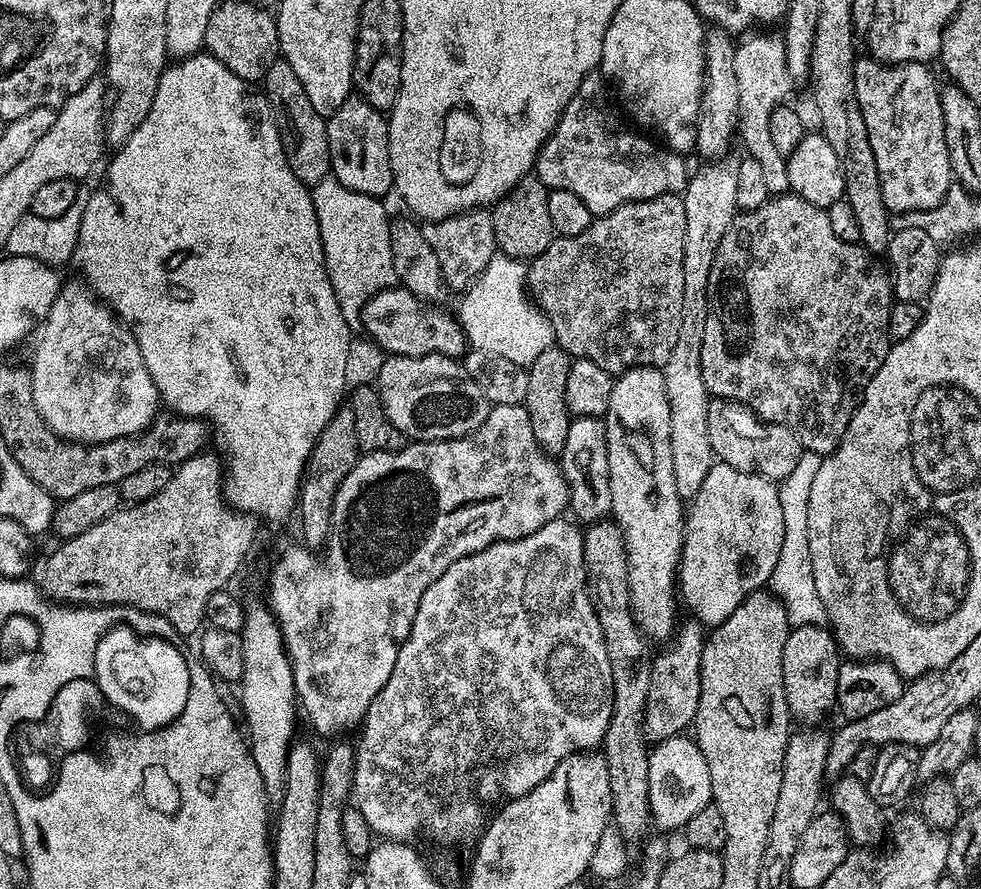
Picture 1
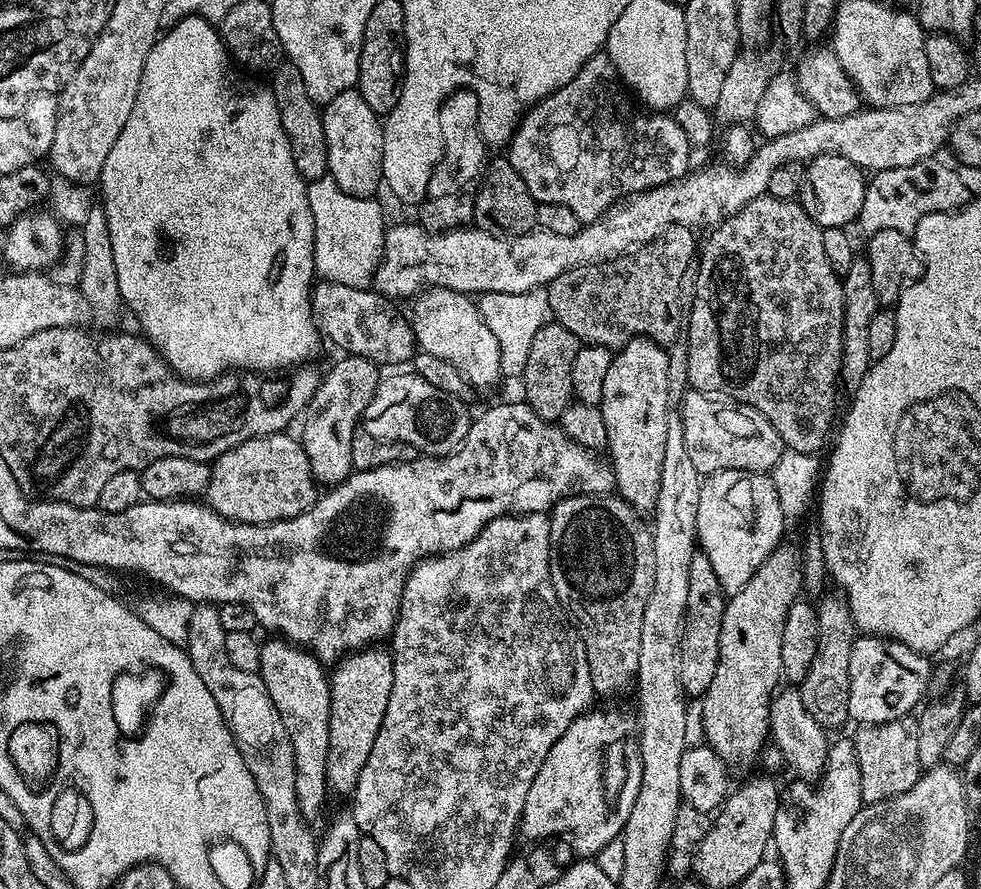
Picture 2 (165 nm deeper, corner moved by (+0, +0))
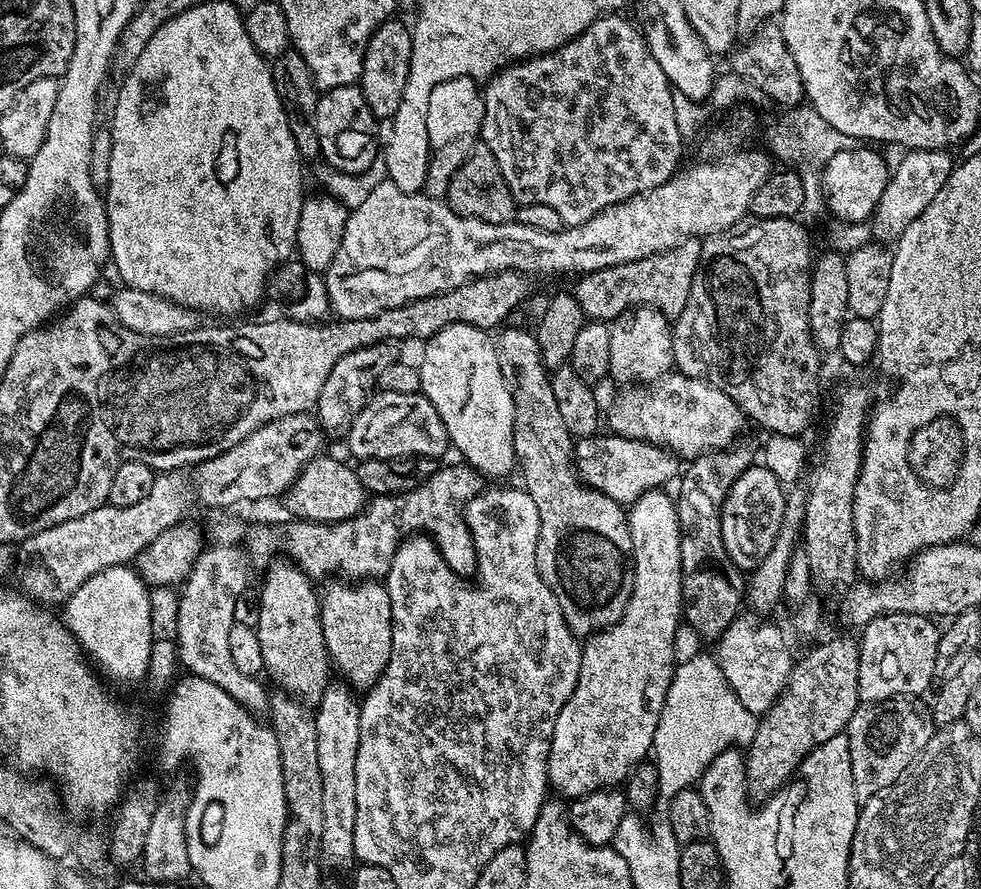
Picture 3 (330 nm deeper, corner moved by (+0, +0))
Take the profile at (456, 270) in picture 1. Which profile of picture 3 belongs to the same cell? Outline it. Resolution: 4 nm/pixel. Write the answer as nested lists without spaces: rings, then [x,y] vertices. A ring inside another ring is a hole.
[[[450,76],[446,82],[434,86],[426,106],[426,134],[428,135],[428,169],[422,189],[425,196],[447,197],[448,187],[462,162],[472,153],[478,142],[484,121],[484,97],[477,81],[469,76]]]

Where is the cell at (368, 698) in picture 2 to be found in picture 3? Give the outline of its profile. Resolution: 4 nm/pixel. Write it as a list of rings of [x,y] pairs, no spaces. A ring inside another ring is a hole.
[[[376,578],[359,582],[332,582],[329,584],[332,585],[325,592],[321,591],[319,598],[322,638],[326,642],[331,667],[335,671],[336,668],[340,671],[339,679],[346,682],[349,688],[353,690],[373,688],[390,662],[390,650],[392,649],[392,611],[390,610],[388,589]]]

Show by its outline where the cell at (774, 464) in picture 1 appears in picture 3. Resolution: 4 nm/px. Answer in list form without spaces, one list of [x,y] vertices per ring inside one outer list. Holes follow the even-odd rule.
[[[673,370],[667,376],[661,376],[651,385],[649,392],[636,392],[640,390],[620,390],[612,400],[612,405],[606,408],[606,424],[613,433],[635,440],[645,440],[657,444],[659,448],[666,448],[673,456],[691,462],[697,456],[705,456],[707,452],[718,452],[721,448],[731,448],[741,439],[740,431],[746,425],[746,417],[741,408],[722,390],[714,385],[707,384],[705,380],[690,378],[684,372]]]

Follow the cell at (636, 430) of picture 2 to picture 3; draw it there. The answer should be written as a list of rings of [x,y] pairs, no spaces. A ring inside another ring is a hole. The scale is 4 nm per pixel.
[[[631,308],[610,324],[610,376],[620,386],[636,386],[639,380],[655,382],[673,371],[672,324],[653,308]]]

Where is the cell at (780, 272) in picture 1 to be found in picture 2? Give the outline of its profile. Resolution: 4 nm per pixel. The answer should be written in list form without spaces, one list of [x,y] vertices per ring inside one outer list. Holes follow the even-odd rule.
[[[786,164],[783,168],[774,170],[768,183],[767,194],[754,198],[745,208],[709,231],[712,233],[705,244],[703,241],[698,267],[695,269],[696,297],[692,300],[692,309],[689,307],[686,312],[686,343],[688,382],[695,391],[715,394],[717,397],[758,410],[768,419],[770,426],[778,430],[785,449],[816,454],[827,442],[828,435],[832,432],[832,423],[836,420],[836,383],[841,383],[844,362],[844,281],[841,273],[835,272],[830,266],[830,258],[826,258],[826,250],[822,247],[822,229],[813,222],[810,214],[806,214],[804,205],[796,201],[804,188],[805,171],[804,164]]]

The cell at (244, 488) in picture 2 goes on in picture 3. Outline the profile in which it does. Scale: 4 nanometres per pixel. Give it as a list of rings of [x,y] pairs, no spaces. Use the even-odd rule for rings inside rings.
[[[321,454],[304,467],[304,471],[283,494],[282,502],[293,512],[293,517],[319,524],[336,524],[339,520],[349,520],[359,514],[366,503],[366,493],[351,463],[343,464],[332,456]]]

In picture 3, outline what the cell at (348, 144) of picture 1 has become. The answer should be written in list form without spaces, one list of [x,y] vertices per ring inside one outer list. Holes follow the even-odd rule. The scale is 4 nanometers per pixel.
[[[347,84],[346,86],[327,89],[317,99],[314,119],[316,121],[316,133],[318,134],[320,156],[323,163],[336,167],[339,171],[344,171],[346,174],[356,175],[359,172],[366,171],[367,167],[374,162],[378,155],[378,144],[376,148],[376,127],[378,127],[378,121],[375,114],[370,110],[370,106],[366,106],[366,98],[359,86]]]

